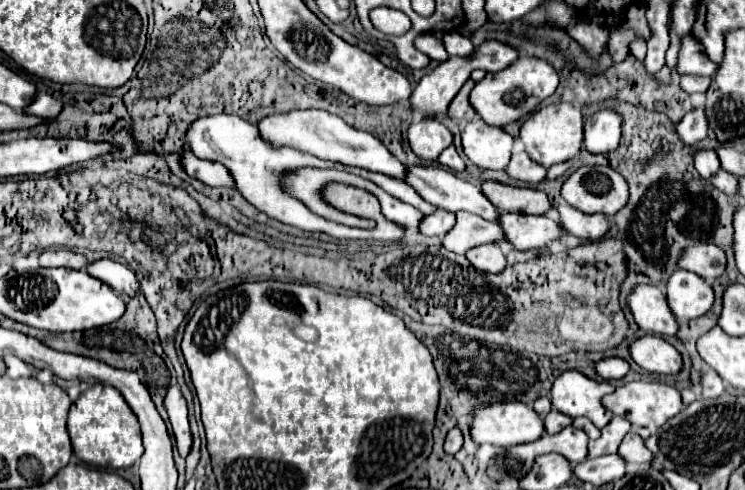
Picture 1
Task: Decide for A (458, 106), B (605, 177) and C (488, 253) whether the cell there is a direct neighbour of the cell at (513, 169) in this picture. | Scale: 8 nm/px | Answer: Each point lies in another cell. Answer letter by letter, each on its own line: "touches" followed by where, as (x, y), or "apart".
A: apart
B: apart
C: apart

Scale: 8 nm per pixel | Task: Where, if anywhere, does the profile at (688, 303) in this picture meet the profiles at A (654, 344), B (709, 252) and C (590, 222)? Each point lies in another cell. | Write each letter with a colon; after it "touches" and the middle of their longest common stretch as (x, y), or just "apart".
A: apart
B: touches (696, 274)
C: apart

